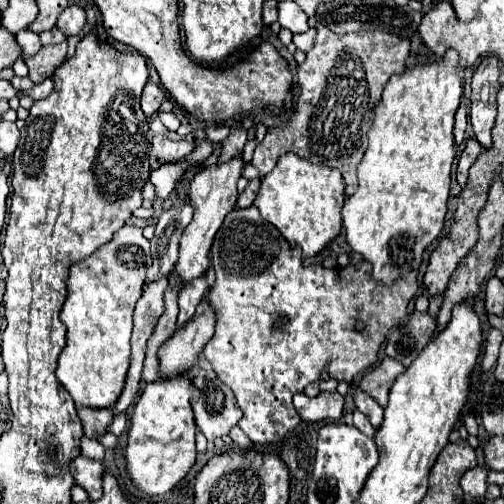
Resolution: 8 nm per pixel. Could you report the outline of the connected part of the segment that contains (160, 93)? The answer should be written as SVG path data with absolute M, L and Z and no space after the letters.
M147 81L145 89L143 89L143 95L141 95L141 109L143 109L143 113L147 117L153 115L153 111L157 111L165 99L169 99L167 91L163 87L159 87L157 83Z

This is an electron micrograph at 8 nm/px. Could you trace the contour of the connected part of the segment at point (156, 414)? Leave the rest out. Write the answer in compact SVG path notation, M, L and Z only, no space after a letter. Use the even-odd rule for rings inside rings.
M187 377L155 381L141 393L133 415L129 419L125 463L131 483L149 497L161 497L169 493L195 463L195 433L191 399L199 391Z

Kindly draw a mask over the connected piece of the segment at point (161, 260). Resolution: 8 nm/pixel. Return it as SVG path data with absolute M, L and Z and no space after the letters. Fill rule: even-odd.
M189 203L175 205L169 211L163 211L155 225L155 237L151 239L151 255L153 265L147 269L145 287L161 277L169 277L177 263L177 249L183 229L193 217L193 209Z

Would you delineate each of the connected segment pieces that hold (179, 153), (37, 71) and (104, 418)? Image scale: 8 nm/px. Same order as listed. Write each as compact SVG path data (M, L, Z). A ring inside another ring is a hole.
M155 135L151 141L151 147L153 147L155 157L159 157L159 159L183 159L195 149L195 145L187 139L171 141L165 135Z
M65 41L51 45L51 47L41 47L39 53L25 59L25 63L29 67L29 79L33 83L41 83L47 77L51 77L55 67L59 67L65 61L65 55L67 55L67 43Z
M77 409L77 415L83 423L83 433L91 439L97 439L99 435L103 435L107 431L107 425L113 419L113 411L111 409L103 409L103 411L95 411L95 409Z

